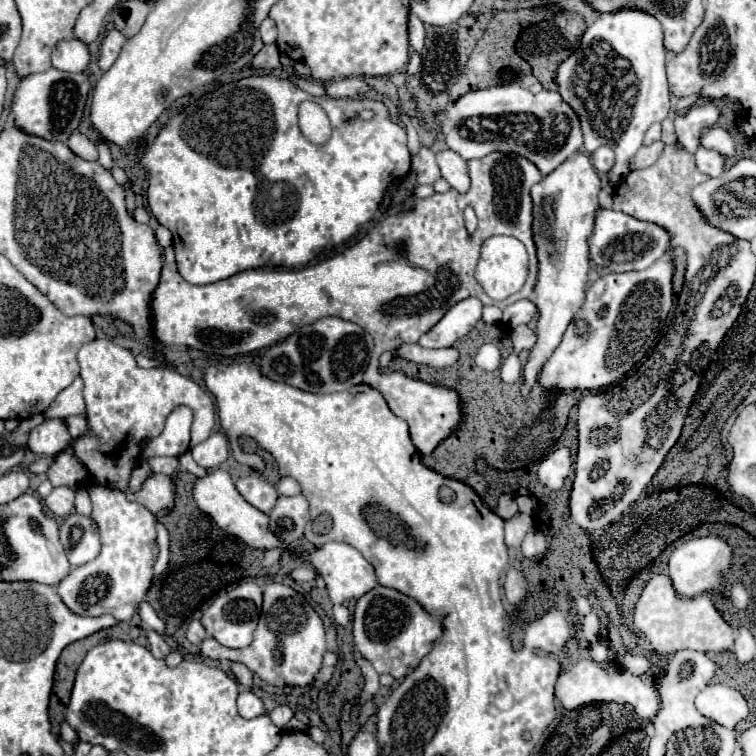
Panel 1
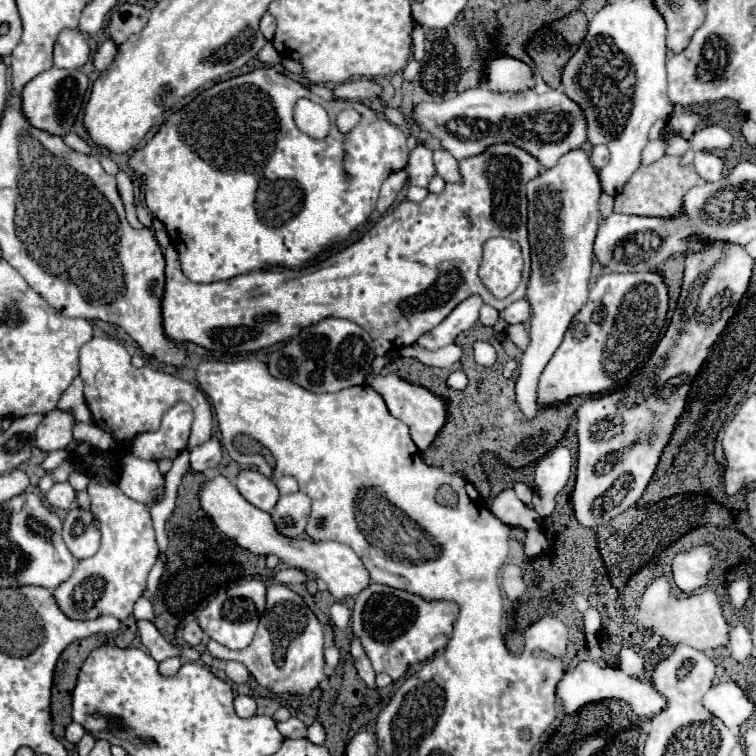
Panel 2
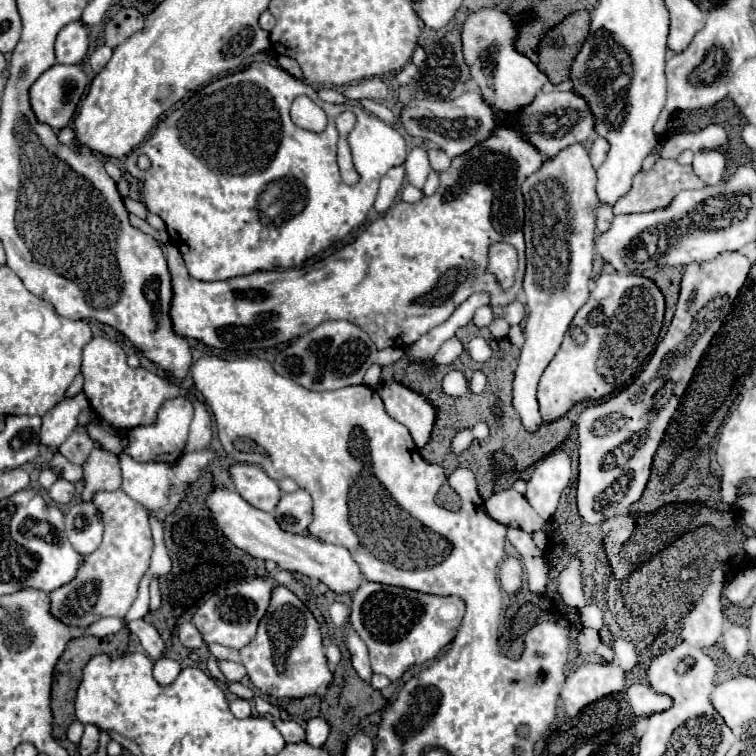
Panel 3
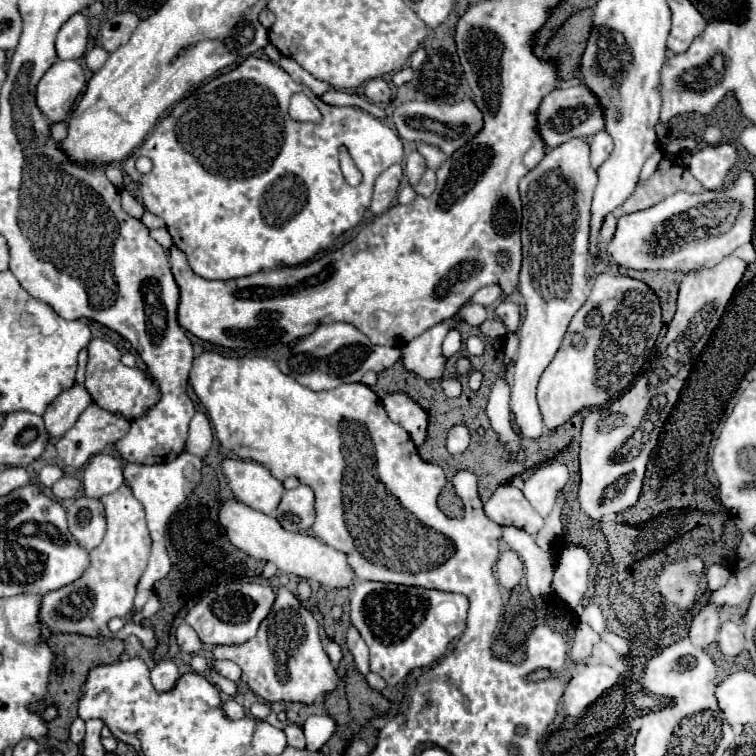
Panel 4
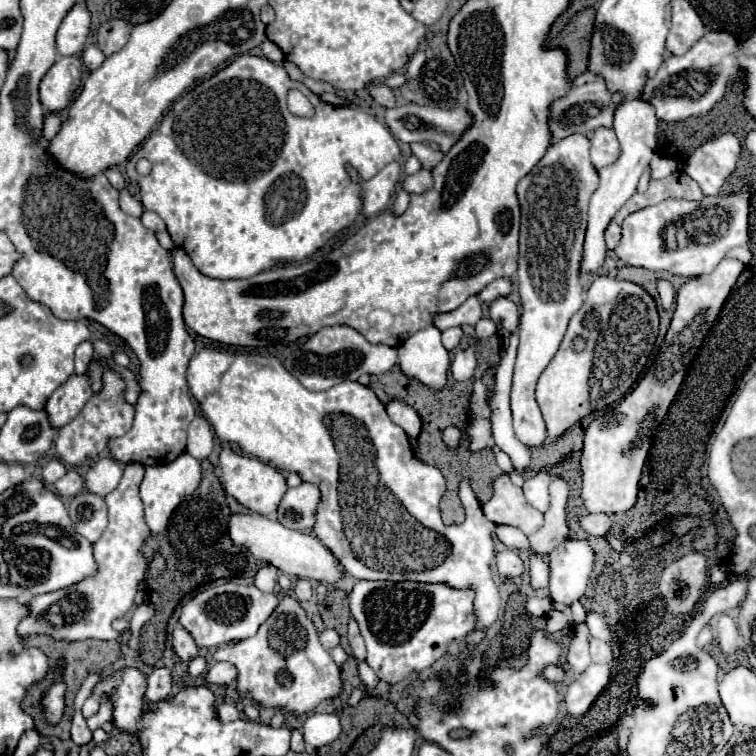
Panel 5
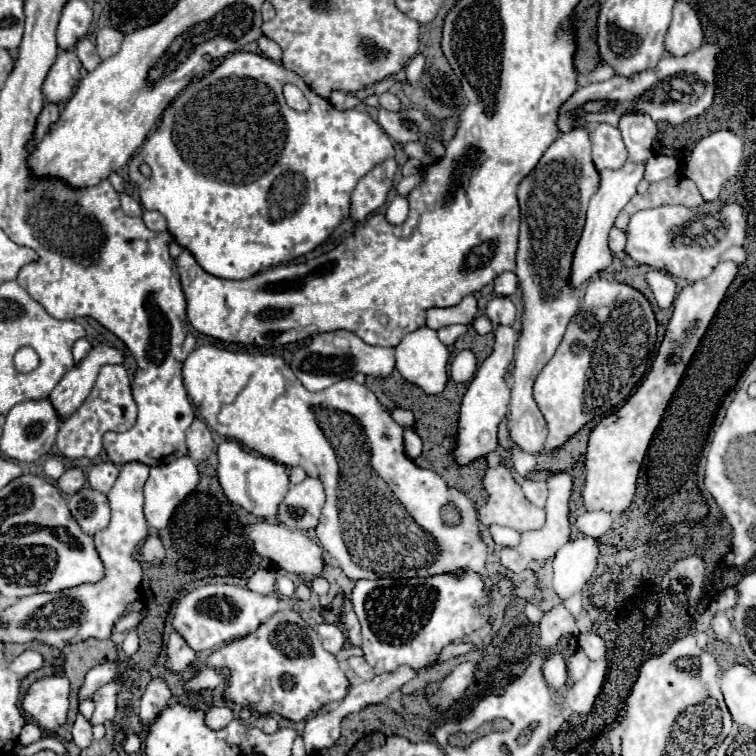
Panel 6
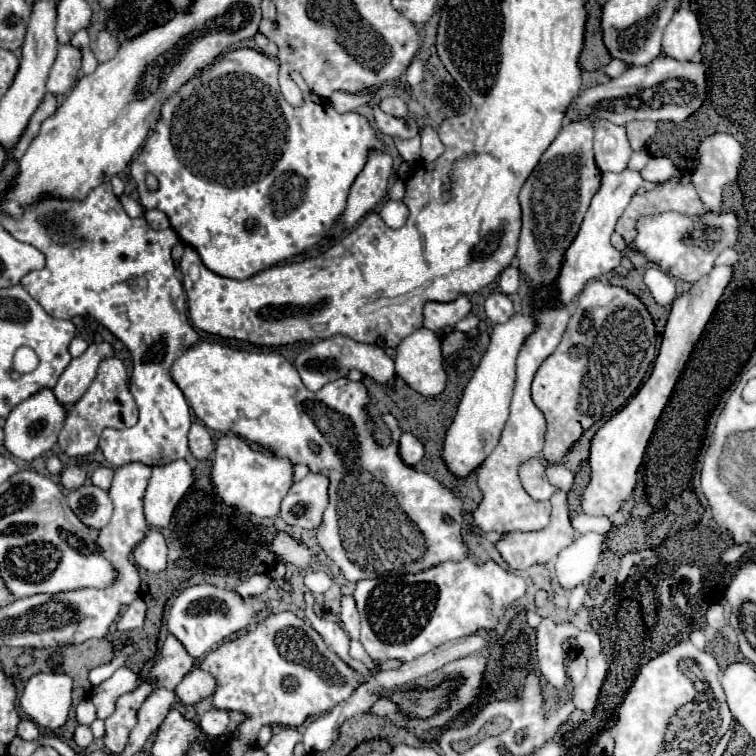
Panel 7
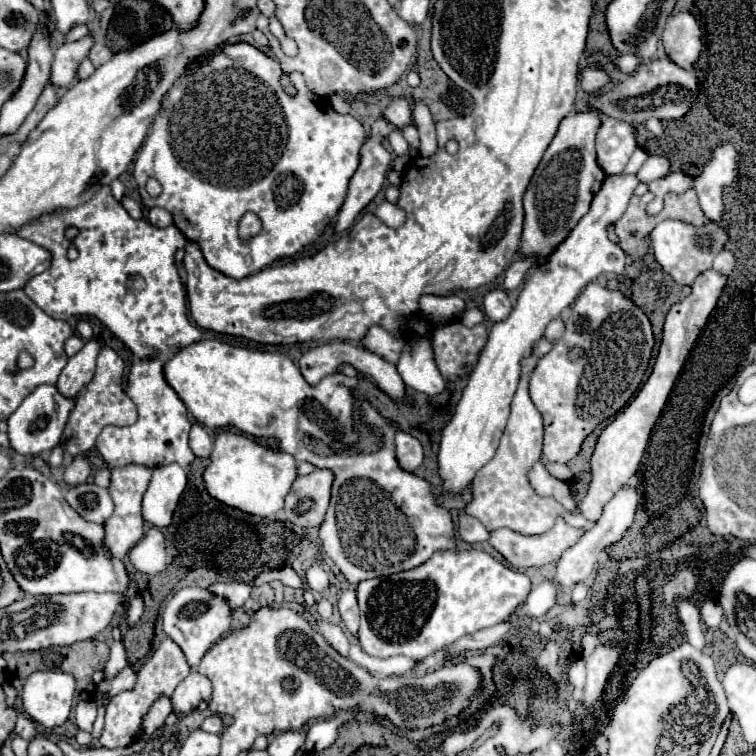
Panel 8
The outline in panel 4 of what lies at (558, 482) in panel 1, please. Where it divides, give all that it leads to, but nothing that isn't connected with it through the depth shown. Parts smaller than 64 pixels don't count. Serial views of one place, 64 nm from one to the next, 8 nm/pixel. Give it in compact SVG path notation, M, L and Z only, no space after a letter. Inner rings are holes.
M550 464L538 466L534 470L534 474L526 480L524 486L524 496L528 498L528 502L534 506L534 510L540 516L548 516L556 504L556 496L558 496L558 476L550 470Z

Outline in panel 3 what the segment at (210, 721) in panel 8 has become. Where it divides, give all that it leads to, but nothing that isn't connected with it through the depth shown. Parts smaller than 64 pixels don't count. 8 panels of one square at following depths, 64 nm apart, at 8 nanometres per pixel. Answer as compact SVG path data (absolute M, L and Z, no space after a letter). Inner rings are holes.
M236 698L234 702L230 702L230 710L236 718L248 718L252 716L252 704L244 698Z

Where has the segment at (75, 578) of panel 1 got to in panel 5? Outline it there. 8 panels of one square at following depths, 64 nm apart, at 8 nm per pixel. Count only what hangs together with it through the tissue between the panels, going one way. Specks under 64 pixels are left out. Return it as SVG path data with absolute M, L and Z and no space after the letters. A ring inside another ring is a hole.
M128 464L118 488L104 498L108 506L108 528L94 544L96 572L74 586L32 598L28 602L32 612L18 626L20 636L48 634L56 640L110 640L110 630L114 632L114 628L110 626L112 620L124 618L126 612L134 606L138 584L148 570L148 562L142 554L142 544L146 542L146 538L150 538L150 530L144 522L144 506L138 496L142 478L144 466Z

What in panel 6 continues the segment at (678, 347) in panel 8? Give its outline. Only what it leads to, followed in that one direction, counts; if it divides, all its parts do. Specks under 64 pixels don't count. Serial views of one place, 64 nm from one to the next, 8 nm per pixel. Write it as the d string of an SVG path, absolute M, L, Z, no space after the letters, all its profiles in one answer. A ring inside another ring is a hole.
M720 262L708 278L682 288L682 292L674 300L672 318L666 328L664 340L658 348L658 356L656 356L650 372L646 374L644 382L624 402L624 406L616 410L616 414L602 418L592 428L592 432L588 436L588 450L584 454L584 462L576 460L572 470L566 470L574 482L574 488L570 494L572 538L580 536L574 526L574 520L580 514L584 514L586 510L588 512L604 510L610 514L620 514L632 504L634 494L636 494L638 472L640 472L642 460L646 456L648 444L654 436L654 430L658 428L662 414L664 414L678 382L684 376L686 366L690 364L702 336L706 334L722 298L726 296L726 290L732 284L732 280L736 278L736 274L738 274L738 264ZM584 468L586 468L586 480L584 480ZM582 484L584 484L584 490L582 490ZM582 498L584 498L584 502L582 502ZM584 506L586 506L586 510L584 510Z

